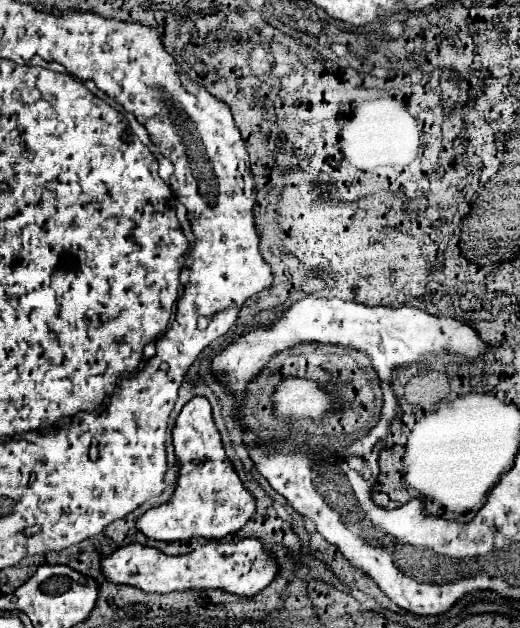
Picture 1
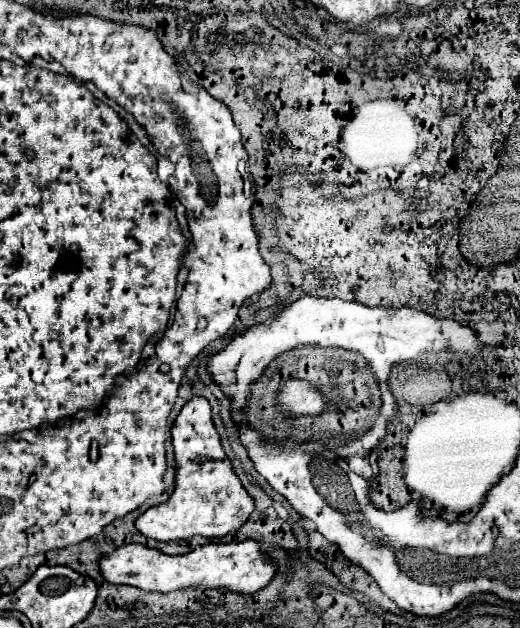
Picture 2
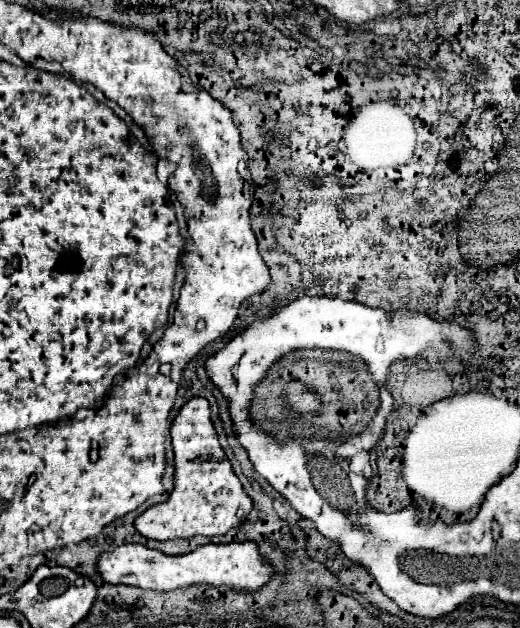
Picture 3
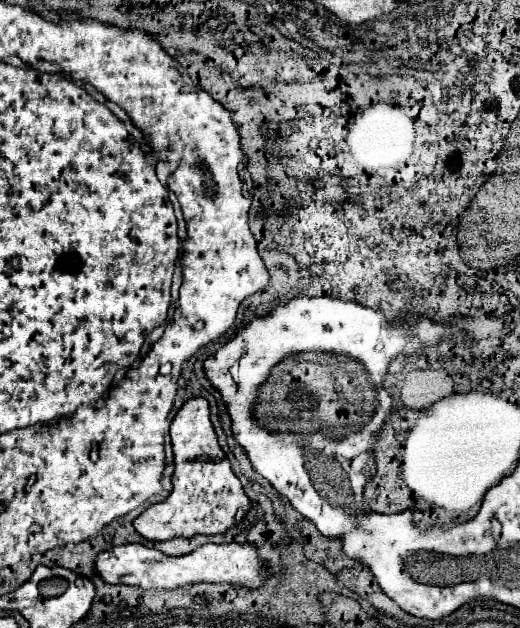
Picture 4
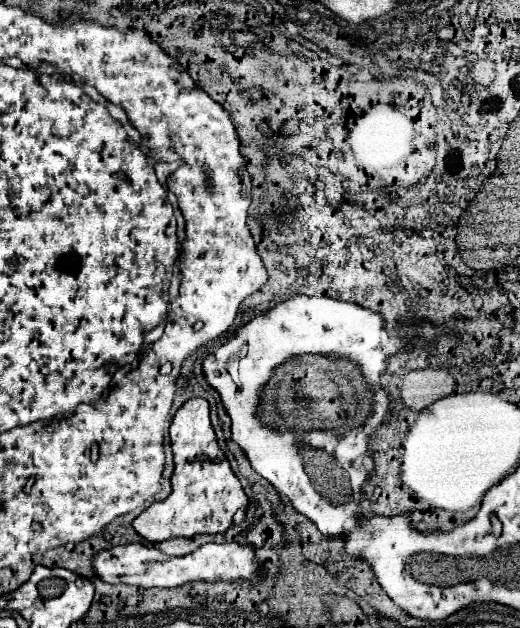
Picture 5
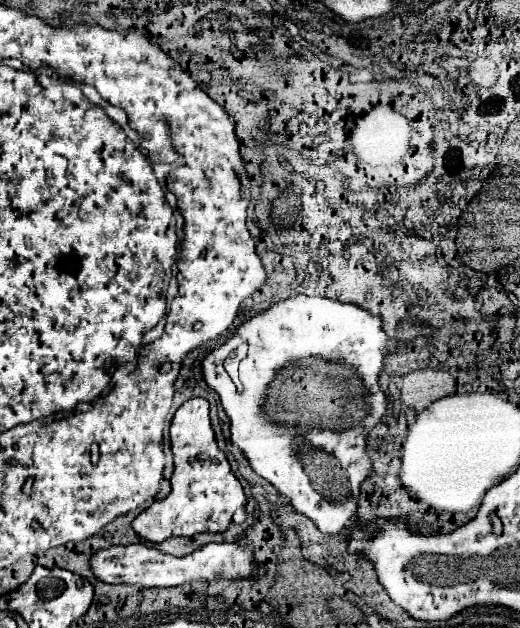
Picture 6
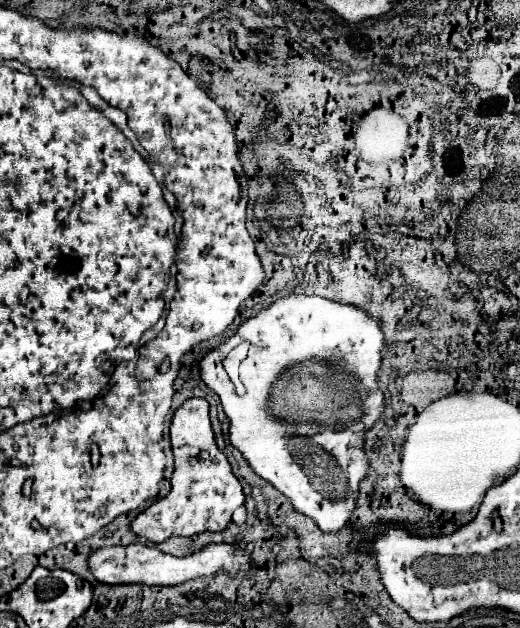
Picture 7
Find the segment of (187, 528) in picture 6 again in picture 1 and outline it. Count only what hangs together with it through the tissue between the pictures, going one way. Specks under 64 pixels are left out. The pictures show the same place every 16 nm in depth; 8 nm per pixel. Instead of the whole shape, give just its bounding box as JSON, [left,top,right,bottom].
[138,396,256,542]

